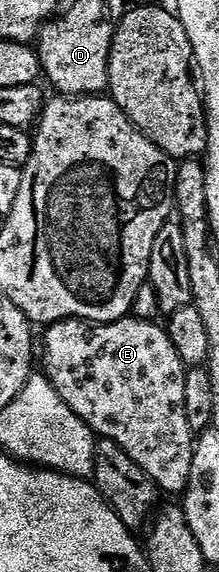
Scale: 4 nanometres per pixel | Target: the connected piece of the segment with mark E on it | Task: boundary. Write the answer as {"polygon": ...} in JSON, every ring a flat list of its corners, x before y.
{"polygon":[[128,317,119,319,115,323,88,323,86,319,62,319,60,323,50,324,44,331,47,332,44,333,43,339,41,335,41,355,43,351,43,359,47,365,45,374,47,380,53,385,53,389,57,389,61,401,65,401,65,405,69,405,69,409,73,409,73,413,77,413,81,421,88,423,96,436,121,445,121,449,125,449,125,453,129,453,129,457,133,457,133,461,137,461,137,465,145,469,145,473,154,481,160,492,182,493,186,491,193,469,196,441,196,436,189,429,189,417,185,417,185,377,188,368,184,367,181,357,177,357,177,349,173,349,173,341,169,341,166,330,158,322,150,319]]}

